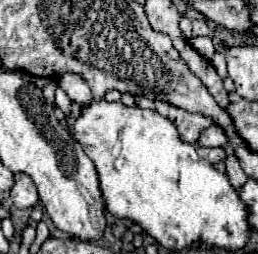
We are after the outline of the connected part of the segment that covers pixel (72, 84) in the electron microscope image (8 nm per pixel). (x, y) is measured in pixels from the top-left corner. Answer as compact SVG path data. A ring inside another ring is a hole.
M79 74L61 76L59 78L59 88L63 88L67 92L67 96L81 106L89 106L89 102L93 100L93 94L91 94L87 82Z

